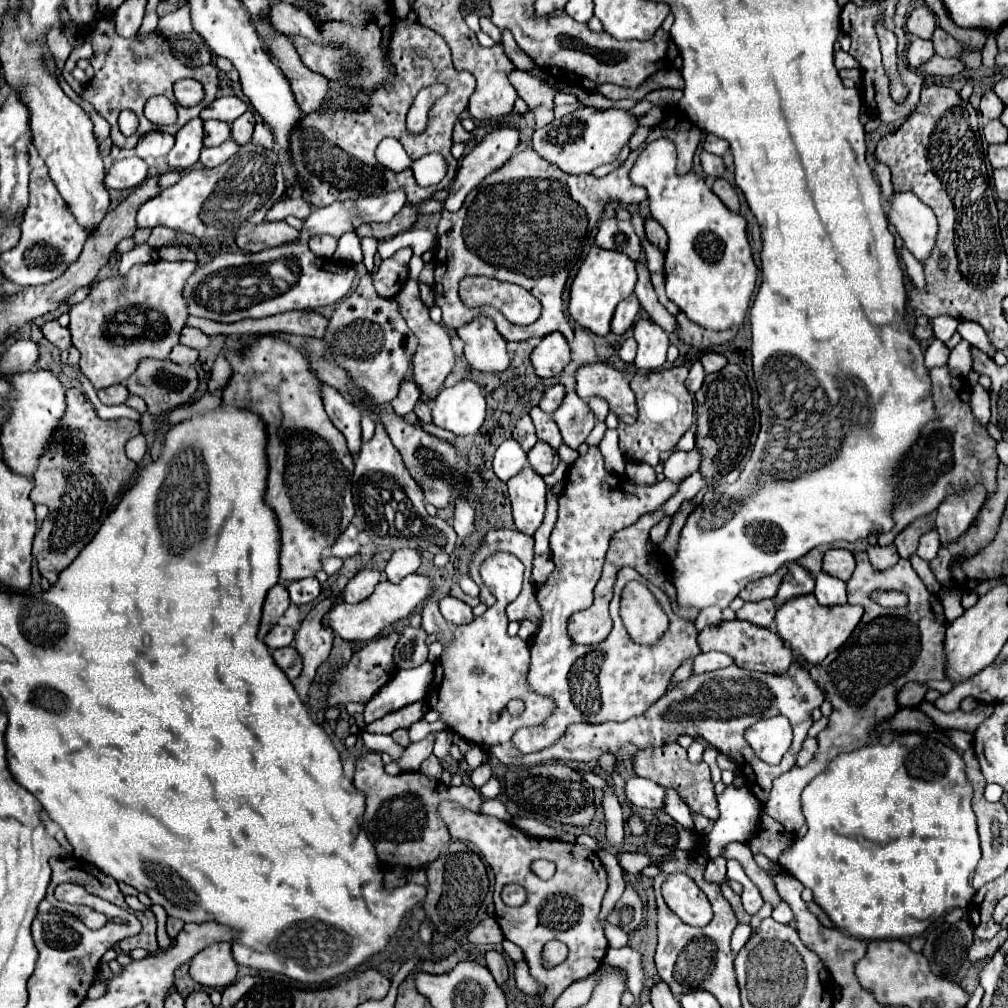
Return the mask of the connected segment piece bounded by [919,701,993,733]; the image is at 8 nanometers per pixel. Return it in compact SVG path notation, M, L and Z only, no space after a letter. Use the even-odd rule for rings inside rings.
M923 701L919 705L919 709L927 715L931 715L935 727L947 727L947 729L961 729L967 733L973 733L977 729L977 725L993 711L993 705L979 705L973 713L965 713L965 711L953 711L953 713L943 713L937 711L931 703Z

